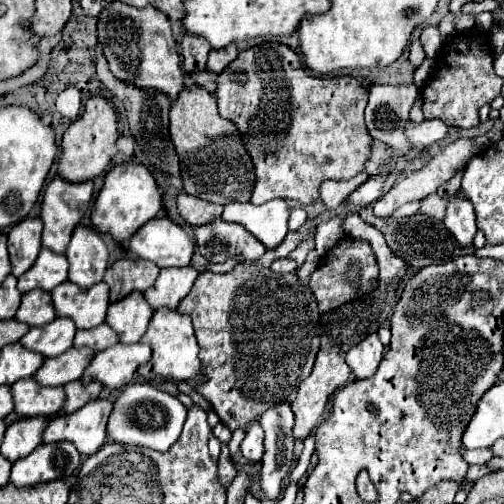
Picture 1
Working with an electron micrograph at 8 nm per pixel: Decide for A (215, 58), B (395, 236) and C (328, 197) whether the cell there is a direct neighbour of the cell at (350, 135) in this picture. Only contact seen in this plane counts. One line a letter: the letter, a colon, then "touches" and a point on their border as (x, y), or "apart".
A: touches (228, 64)
B: apart
C: touches (336, 180)

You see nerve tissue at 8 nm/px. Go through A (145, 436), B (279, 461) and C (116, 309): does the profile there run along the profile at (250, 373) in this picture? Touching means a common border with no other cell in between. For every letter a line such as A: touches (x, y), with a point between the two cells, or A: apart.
A: apart
B: touches (272, 406)
C: apart

